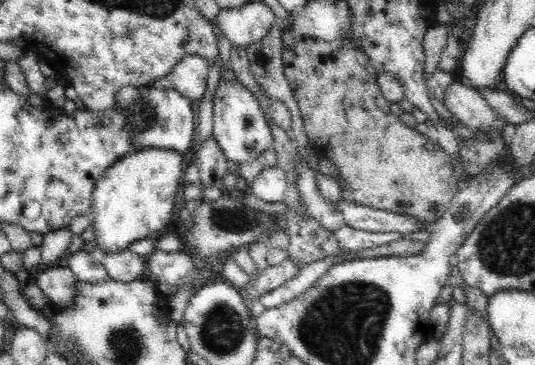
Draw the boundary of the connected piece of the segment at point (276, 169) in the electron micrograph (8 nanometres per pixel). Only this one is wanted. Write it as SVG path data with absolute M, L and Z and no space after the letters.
M277 164L266 167L249 183L248 192L268 203L283 201L288 189L288 176Z

